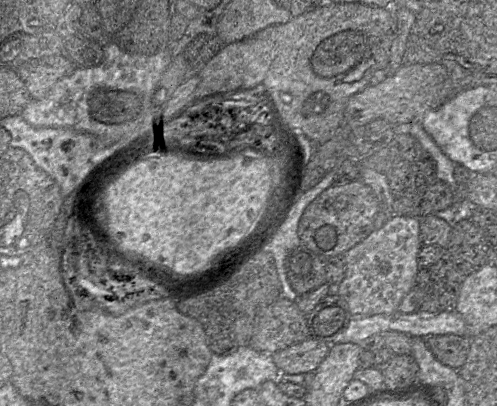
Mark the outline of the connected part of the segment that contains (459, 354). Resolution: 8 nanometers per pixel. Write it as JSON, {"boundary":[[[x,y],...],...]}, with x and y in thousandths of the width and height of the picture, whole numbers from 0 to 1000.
{"boundary":[[[895,823],[853,835],[859,855],[889,897],[924,911],[936,894],[946,857],[946,830]]]}

